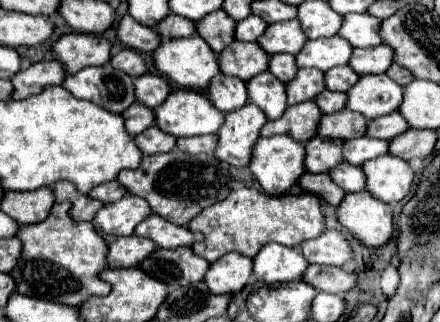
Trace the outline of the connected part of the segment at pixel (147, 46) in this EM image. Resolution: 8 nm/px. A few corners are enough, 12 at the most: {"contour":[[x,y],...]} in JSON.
{"contour":[[123,16],[117,38],[131,50],[151,52],[161,38],[147,28]]}

